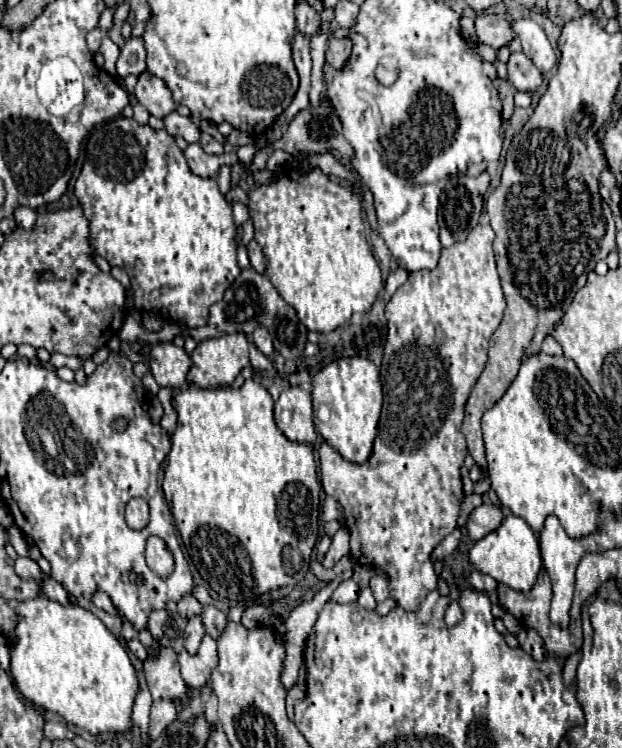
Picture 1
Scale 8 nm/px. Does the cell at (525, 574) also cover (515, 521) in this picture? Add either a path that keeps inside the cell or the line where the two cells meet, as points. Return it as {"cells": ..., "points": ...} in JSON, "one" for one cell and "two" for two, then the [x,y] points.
{"cells":"one","points":[[528,546]]}

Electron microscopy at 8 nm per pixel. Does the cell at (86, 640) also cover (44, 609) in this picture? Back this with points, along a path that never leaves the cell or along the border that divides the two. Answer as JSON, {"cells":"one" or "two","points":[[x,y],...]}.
{"cells":"one","points":[[84,641],[72,630],[50,621]]}

